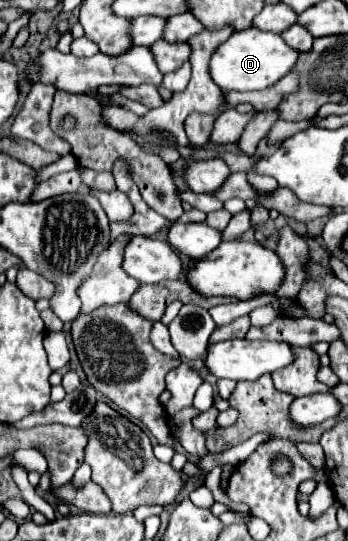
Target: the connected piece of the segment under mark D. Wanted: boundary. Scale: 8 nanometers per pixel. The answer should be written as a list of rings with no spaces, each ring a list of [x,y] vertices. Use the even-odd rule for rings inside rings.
[[[260,29],[234,31],[210,57],[210,77],[222,91],[260,91],[278,83],[296,63],[298,51],[288,47],[280,35]]]

